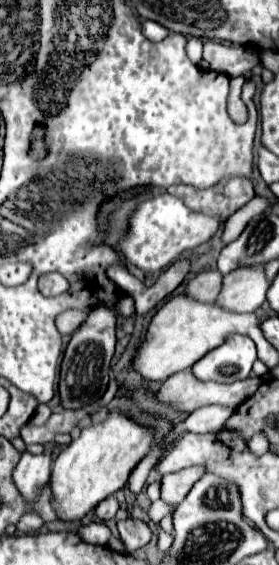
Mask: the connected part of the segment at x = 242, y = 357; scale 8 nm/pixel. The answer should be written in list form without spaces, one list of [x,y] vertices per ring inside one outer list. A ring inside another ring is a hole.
[[[232,334],[222,346],[210,350],[200,358],[192,372],[198,380],[212,380],[230,384],[248,378],[252,364],[256,362],[256,346],[244,334]]]

